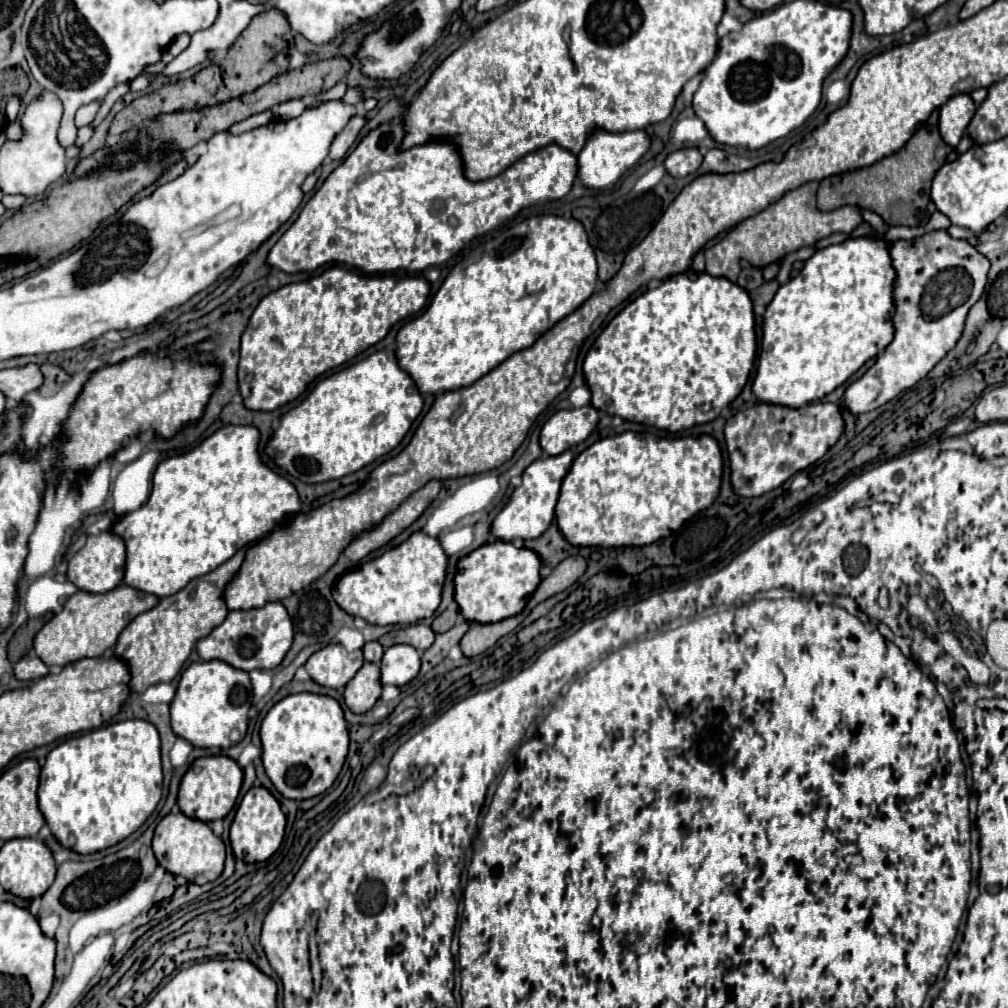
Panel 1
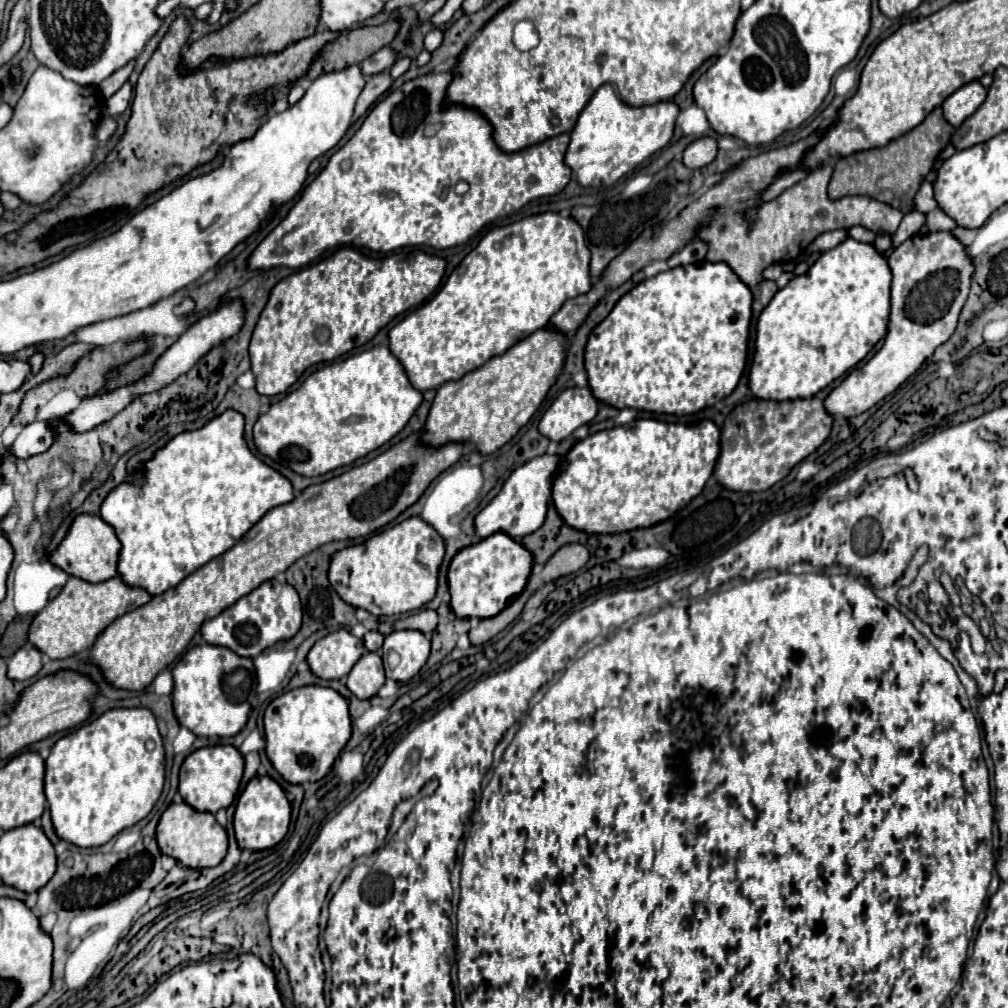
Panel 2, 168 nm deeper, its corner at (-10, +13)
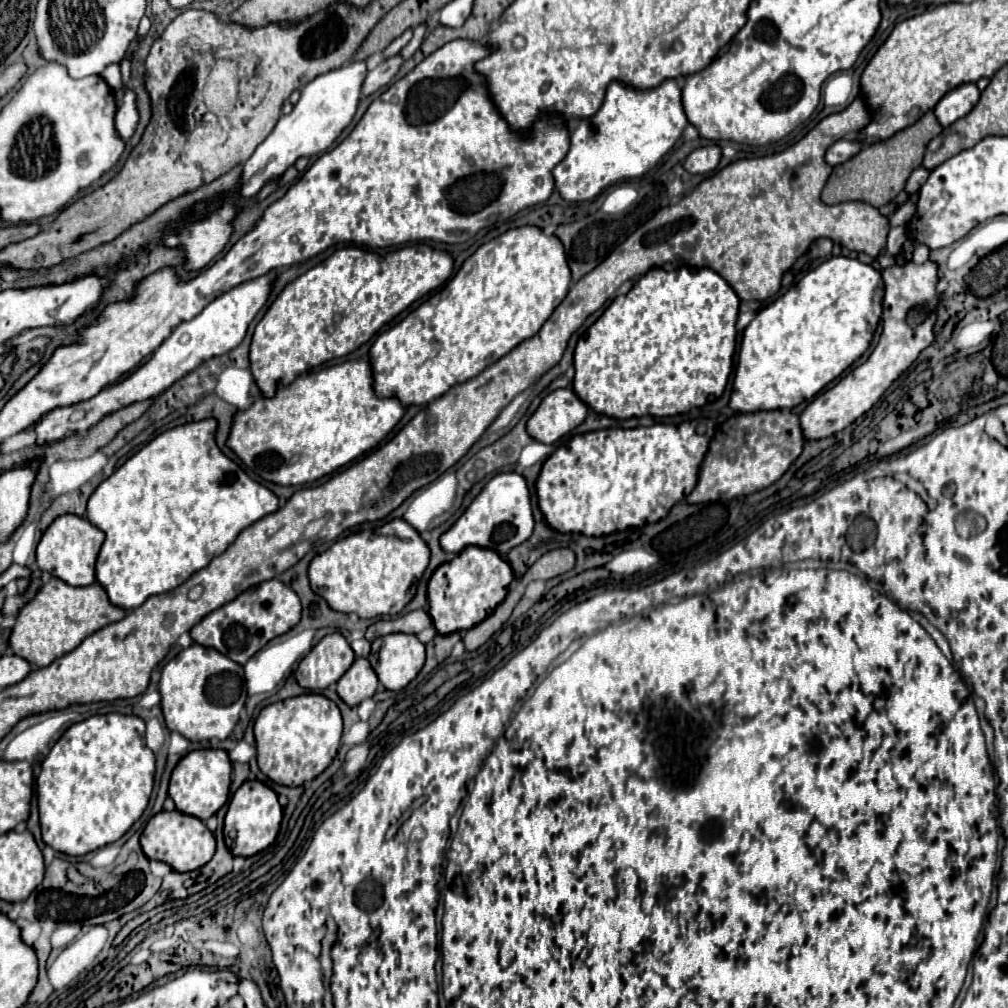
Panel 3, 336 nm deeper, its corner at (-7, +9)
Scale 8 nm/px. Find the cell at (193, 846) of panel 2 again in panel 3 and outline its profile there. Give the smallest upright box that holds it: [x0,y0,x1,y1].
[141,812,215,872]

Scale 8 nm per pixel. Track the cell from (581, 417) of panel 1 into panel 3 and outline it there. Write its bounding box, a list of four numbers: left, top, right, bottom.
[527,388,587,444]

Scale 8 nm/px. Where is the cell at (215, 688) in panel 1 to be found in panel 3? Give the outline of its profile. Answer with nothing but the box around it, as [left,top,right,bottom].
[159,644,247,742]

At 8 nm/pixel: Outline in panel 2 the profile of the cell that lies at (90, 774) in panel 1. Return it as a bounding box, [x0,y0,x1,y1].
[44,708,164,846]

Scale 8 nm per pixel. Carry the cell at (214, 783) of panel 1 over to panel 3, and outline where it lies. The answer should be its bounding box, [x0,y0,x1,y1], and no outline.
[169,750,231,820]

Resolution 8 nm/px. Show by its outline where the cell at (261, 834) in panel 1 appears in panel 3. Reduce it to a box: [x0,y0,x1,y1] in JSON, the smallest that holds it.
[225,780,283,856]

